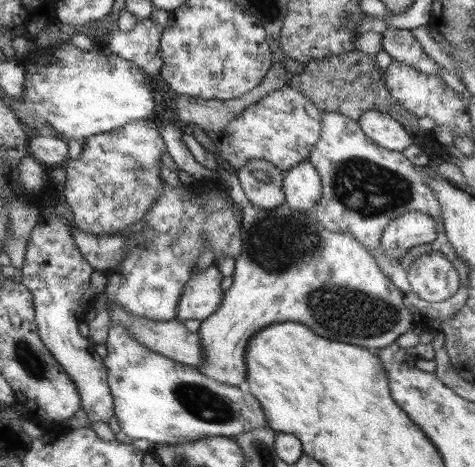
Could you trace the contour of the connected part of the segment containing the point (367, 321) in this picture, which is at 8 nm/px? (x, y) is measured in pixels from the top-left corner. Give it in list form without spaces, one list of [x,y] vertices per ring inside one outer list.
[[[195,125],[192,136],[205,150],[215,155],[219,180],[242,210],[243,245],[241,254],[238,255],[238,259],[235,259],[233,285],[224,292],[223,302],[215,314],[203,320],[199,330],[196,331],[200,338],[205,362],[196,367],[201,375],[225,385],[247,390],[247,367],[244,361],[246,346],[253,334],[271,324],[299,322],[299,324],[307,325],[315,334],[323,338],[341,340],[341,342],[371,350],[385,348],[393,344],[401,334],[413,330],[416,324],[415,317],[411,310],[405,307],[403,293],[392,285],[389,278],[385,277],[381,266],[363,243],[350,234],[327,230],[314,216],[313,210],[303,213],[289,208],[287,203],[269,210],[256,207],[241,188],[235,168],[222,157],[217,144],[210,141],[207,131]]]

